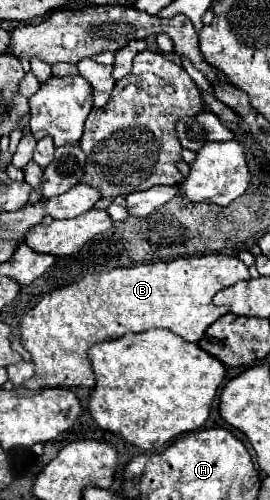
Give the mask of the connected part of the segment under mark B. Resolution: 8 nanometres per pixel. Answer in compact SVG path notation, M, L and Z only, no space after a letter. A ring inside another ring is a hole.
M202 255L202 257L188 257L176 261L158 261L158 263L144 263L126 269L112 269L108 273L86 275L82 281L54 289L52 293L44 295L44 299L30 309L20 323L20 341L26 351L34 357L36 373L32 379L24 383L26 389L38 391L44 387L94 387L96 375L92 373L92 363L88 363L88 349L94 343L118 339L126 333L140 333L156 327L170 329L178 333L182 339L198 343L206 329L226 315L230 309L214 305L214 295L220 289L226 289L242 279L250 279L248 267L238 257L228 255Z

